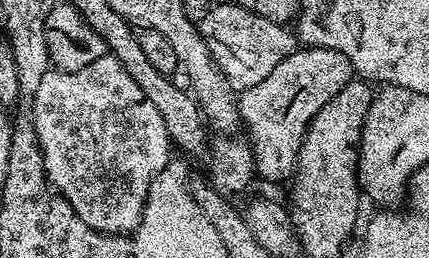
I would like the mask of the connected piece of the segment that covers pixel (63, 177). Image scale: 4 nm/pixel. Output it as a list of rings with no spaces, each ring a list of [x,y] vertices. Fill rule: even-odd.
[[[107,53],[103,57],[99,57],[99,61],[91,61],[91,65],[83,65],[83,69],[78,71],[50,69],[43,77],[43,81],[39,81],[39,89],[35,89],[31,103],[33,103],[31,122],[43,153],[43,165],[45,166],[45,176],[49,179],[49,186],[68,201],[71,209],[75,209],[75,213],[79,213],[79,217],[83,217],[83,221],[87,221],[87,225],[91,225],[91,229],[102,231],[104,235],[128,236],[130,233],[136,232],[139,221],[143,217],[147,189],[151,189],[151,181],[169,164],[171,158],[171,152],[169,152],[171,142],[167,127],[164,125],[163,117],[159,115],[159,111],[155,109],[154,102],[143,93],[134,78],[127,73],[116,57]]]

